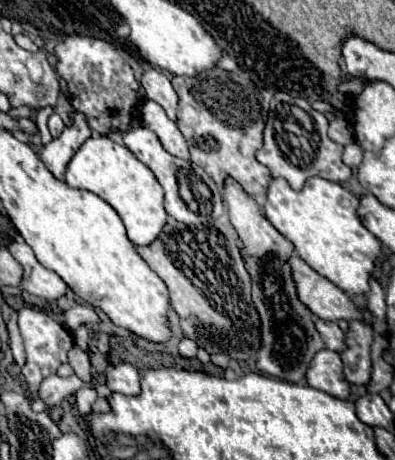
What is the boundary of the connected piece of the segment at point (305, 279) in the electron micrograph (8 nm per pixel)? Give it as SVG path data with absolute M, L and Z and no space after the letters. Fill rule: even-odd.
M298 255L290 257L290 269L294 275L298 299L302 299L302 303L316 317L326 321L360 319L360 311L350 301L350 297L326 277L318 275L312 267L308 267Z

